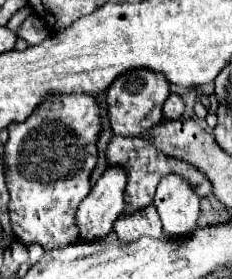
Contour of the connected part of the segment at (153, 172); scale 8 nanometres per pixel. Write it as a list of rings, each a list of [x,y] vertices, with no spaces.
[[[113,136],[107,144],[107,166],[121,166],[125,168],[127,172],[127,186],[125,186],[125,208],[123,208],[123,214],[131,214],[131,212],[137,212],[145,206],[149,206],[153,202],[153,196],[155,196],[155,190],[157,190],[157,184],[163,176],[167,174],[179,174],[183,176],[191,188],[195,190],[195,194],[199,198],[203,196],[209,196],[211,194],[211,186],[209,186],[209,180],[203,178],[203,174],[199,170],[193,170],[193,166],[189,166],[187,162],[183,160],[177,160],[177,158],[171,158],[167,154],[163,154],[157,146],[151,144],[151,140],[145,136],[137,136],[137,138],[125,138],[125,136]]]

